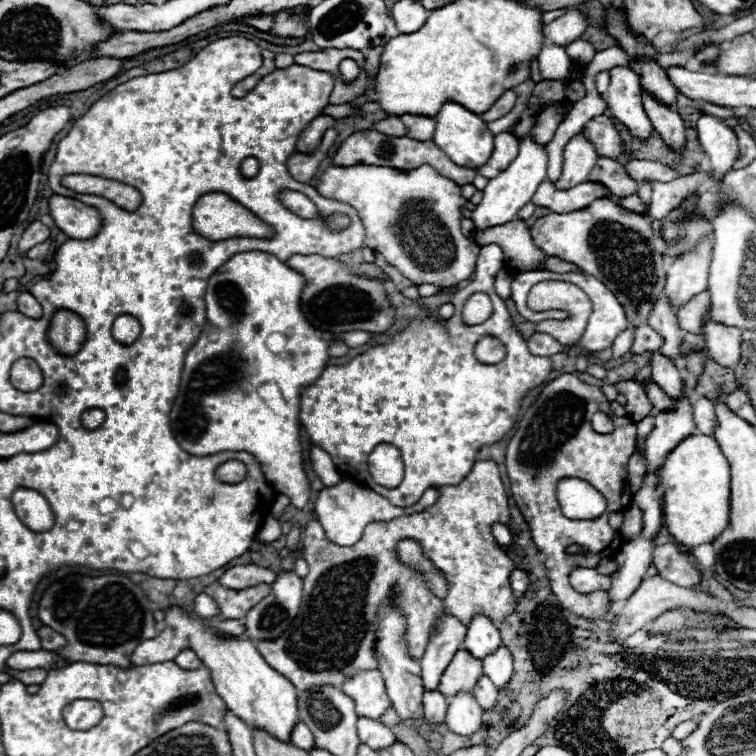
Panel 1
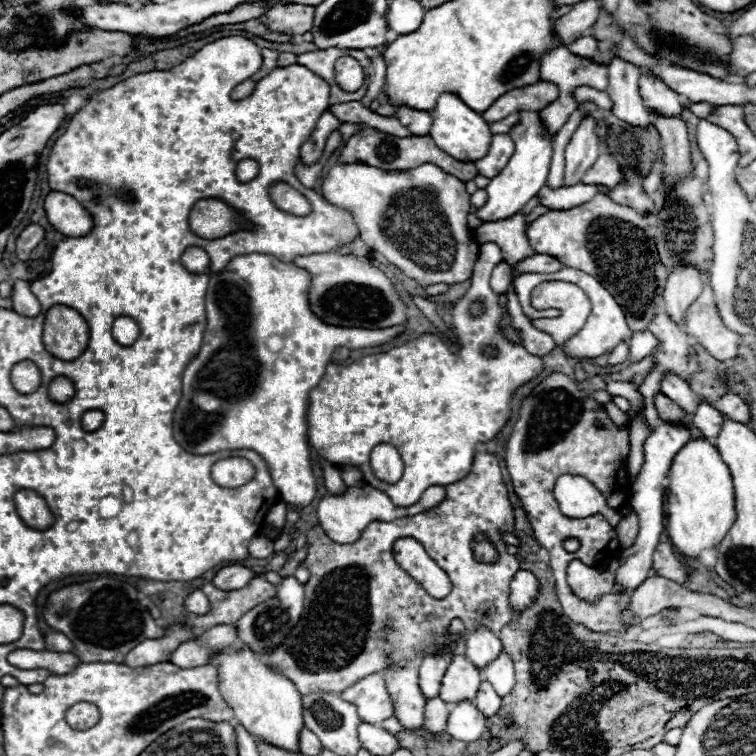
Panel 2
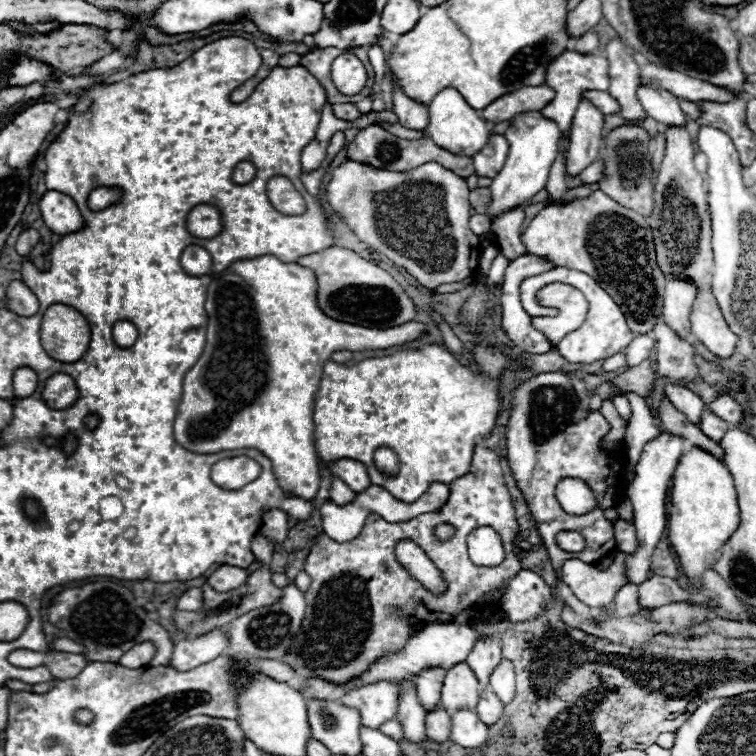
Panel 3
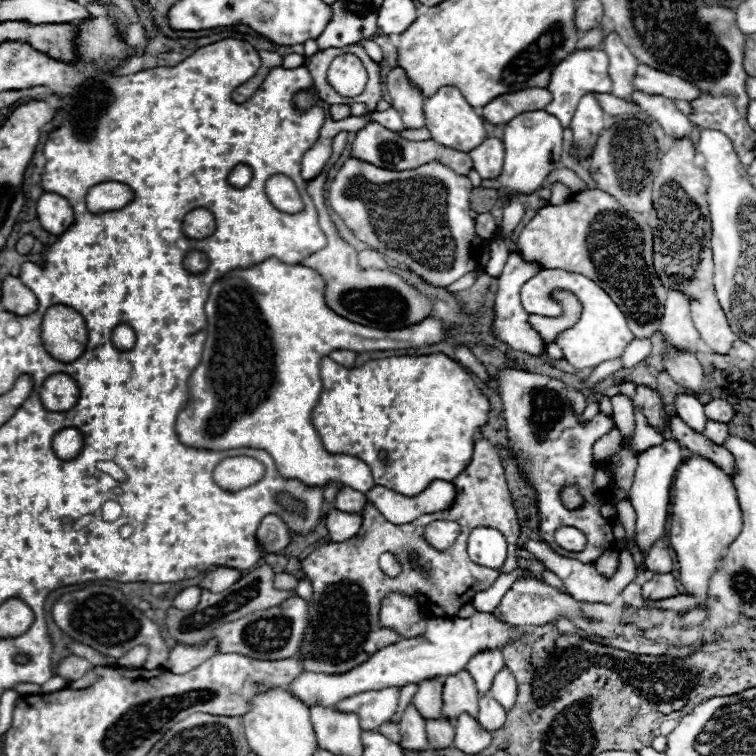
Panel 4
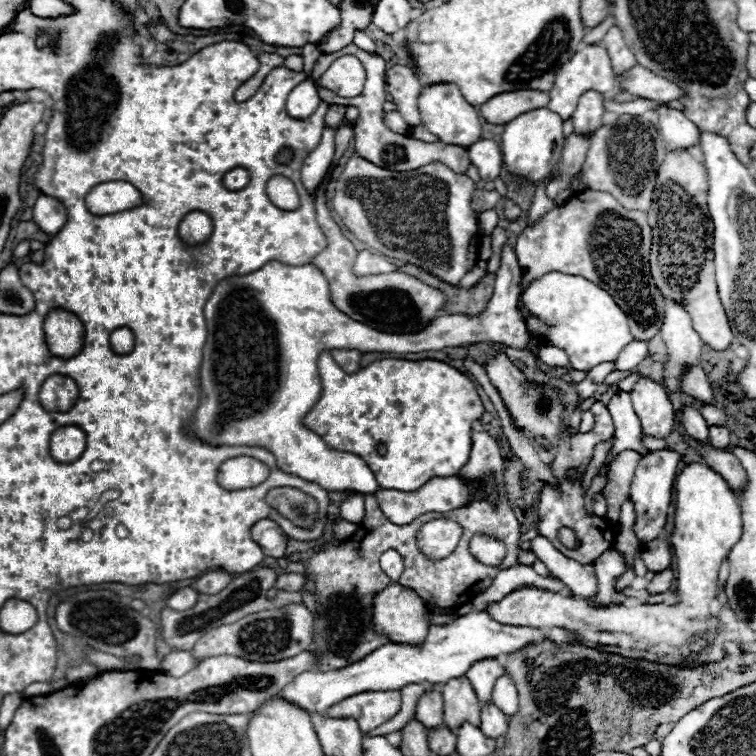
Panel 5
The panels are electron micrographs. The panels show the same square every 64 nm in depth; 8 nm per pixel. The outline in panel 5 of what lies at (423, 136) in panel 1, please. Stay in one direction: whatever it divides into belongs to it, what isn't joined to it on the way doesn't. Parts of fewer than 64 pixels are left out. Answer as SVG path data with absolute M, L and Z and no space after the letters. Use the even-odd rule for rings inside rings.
M396 64L386 70L386 92L392 96L396 110L402 114L408 126L422 124L418 110L418 96L422 92L422 84L408 66Z

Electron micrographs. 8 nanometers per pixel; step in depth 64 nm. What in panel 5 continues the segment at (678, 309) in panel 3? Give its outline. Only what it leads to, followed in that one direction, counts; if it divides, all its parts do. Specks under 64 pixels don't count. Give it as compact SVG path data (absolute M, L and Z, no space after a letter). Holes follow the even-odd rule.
M674 300L666 302L666 314L660 328L660 336L666 342L670 356L670 360L664 366L664 378L670 390L680 390L680 382L676 380L678 374L686 364L698 362L698 356L704 346L704 342L692 328L690 314L684 310L680 302Z

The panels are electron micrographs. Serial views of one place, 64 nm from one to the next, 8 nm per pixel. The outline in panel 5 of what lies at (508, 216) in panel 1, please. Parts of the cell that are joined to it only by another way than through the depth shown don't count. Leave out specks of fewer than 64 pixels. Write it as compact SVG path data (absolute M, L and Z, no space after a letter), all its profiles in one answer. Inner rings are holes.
M548 108L524 112L504 126L502 134L504 168L508 170L510 176L520 178L530 186L536 186L560 162L562 146L564 146L564 134L562 134L562 118L558 114L552 114Z

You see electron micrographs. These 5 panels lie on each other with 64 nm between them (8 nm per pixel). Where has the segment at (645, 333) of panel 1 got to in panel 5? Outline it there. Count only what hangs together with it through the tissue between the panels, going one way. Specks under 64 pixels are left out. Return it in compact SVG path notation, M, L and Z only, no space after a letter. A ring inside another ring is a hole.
M632 340L632 342L620 352L620 358L616 358L616 366L618 366L618 370L632 370L632 368L636 368L646 356L648 356L648 342L636 342L636 340Z

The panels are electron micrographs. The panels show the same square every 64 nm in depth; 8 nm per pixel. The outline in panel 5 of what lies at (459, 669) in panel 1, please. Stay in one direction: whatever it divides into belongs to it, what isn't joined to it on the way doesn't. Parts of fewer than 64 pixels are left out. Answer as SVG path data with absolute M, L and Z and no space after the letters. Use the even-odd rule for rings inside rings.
M466 676L448 680L442 688L442 698L444 698L444 724L448 728L456 730L464 720L472 722L474 726L480 726L480 702Z

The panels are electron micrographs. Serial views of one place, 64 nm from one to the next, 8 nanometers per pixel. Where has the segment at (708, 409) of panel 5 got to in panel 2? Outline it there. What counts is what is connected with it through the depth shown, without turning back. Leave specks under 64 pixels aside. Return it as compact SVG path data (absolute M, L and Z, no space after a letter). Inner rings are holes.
M728 392L726 396L722 396L718 402L714 402L716 410L720 410L722 414L726 414L728 418L736 418L736 422L750 422L750 408L748 404L734 392Z

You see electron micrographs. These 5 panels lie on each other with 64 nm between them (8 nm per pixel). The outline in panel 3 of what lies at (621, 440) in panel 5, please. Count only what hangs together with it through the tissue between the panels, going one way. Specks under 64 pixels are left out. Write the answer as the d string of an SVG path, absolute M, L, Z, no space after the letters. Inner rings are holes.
M614 396L612 398L612 404L614 404L614 406L616 406L616 410L620 412L620 416L622 416L622 418L628 422L628 420L630 420L630 416L632 416L628 398L626 398L626 396Z

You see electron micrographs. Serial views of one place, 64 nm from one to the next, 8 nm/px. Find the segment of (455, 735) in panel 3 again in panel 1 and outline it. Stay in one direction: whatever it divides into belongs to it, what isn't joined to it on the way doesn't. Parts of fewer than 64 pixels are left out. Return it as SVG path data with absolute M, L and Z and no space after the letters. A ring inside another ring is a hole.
M458 692L450 698L446 710L446 726L456 734L474 734L482 726L482 708L474 694Z

